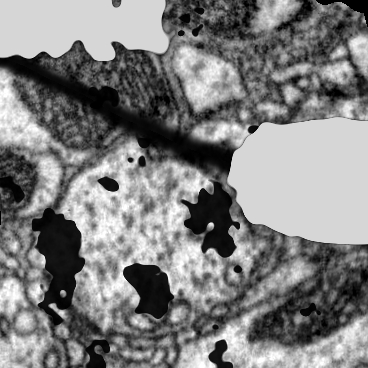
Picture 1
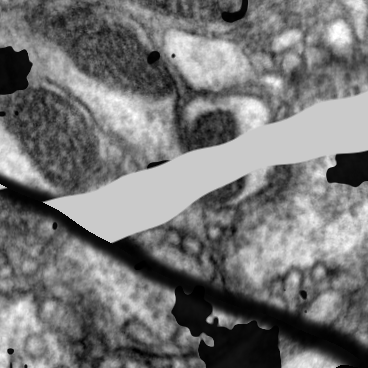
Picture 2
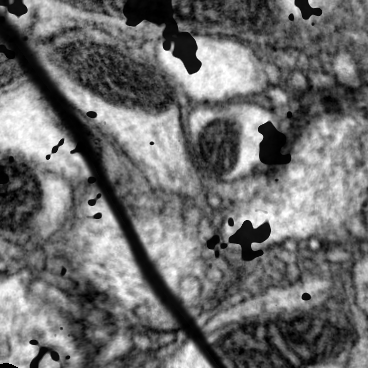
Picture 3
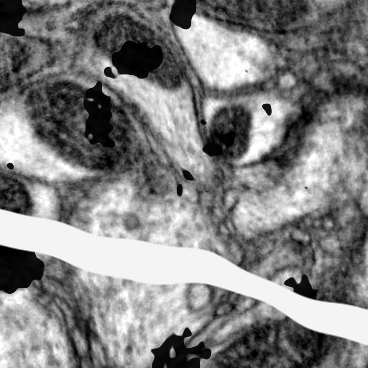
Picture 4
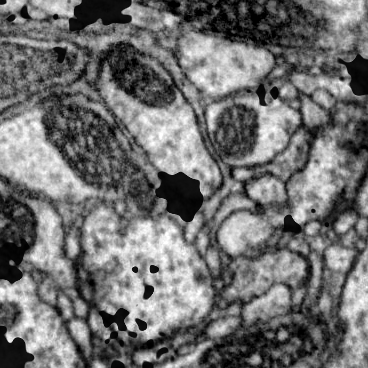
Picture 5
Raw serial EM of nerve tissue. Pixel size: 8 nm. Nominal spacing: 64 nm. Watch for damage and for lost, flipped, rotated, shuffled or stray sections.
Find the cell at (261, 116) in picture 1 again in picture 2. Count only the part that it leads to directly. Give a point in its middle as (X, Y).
(282, 88)

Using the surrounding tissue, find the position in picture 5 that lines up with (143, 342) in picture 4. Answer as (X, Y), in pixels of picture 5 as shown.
(156, 312)

